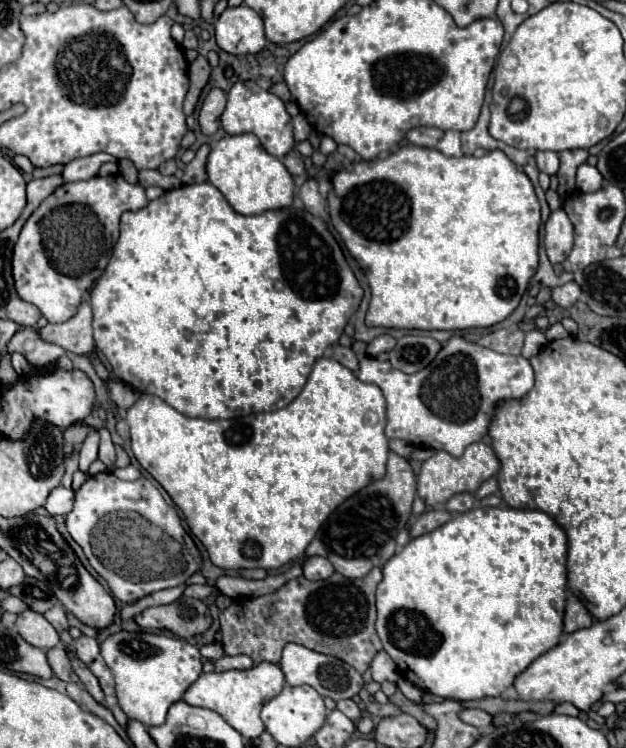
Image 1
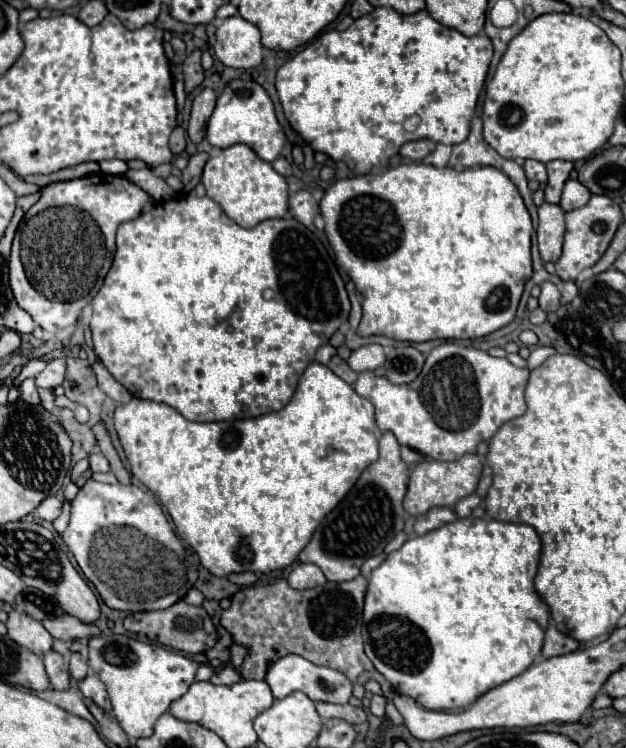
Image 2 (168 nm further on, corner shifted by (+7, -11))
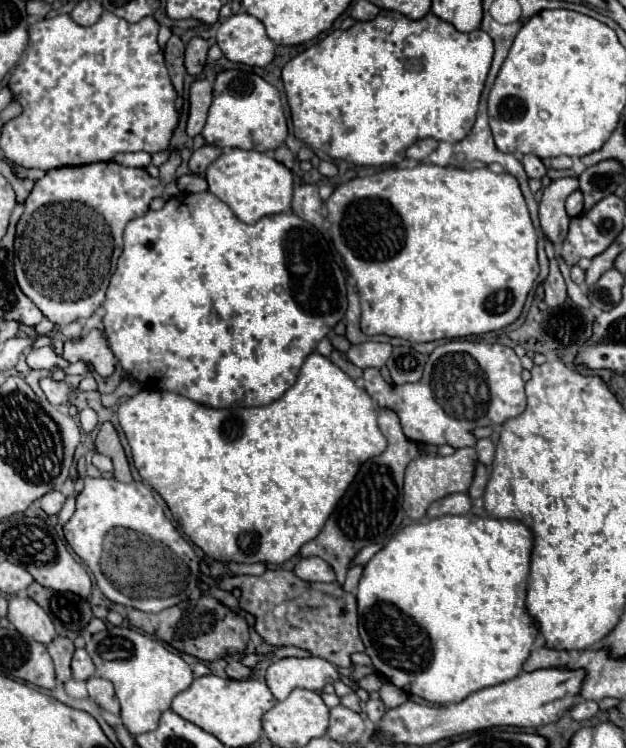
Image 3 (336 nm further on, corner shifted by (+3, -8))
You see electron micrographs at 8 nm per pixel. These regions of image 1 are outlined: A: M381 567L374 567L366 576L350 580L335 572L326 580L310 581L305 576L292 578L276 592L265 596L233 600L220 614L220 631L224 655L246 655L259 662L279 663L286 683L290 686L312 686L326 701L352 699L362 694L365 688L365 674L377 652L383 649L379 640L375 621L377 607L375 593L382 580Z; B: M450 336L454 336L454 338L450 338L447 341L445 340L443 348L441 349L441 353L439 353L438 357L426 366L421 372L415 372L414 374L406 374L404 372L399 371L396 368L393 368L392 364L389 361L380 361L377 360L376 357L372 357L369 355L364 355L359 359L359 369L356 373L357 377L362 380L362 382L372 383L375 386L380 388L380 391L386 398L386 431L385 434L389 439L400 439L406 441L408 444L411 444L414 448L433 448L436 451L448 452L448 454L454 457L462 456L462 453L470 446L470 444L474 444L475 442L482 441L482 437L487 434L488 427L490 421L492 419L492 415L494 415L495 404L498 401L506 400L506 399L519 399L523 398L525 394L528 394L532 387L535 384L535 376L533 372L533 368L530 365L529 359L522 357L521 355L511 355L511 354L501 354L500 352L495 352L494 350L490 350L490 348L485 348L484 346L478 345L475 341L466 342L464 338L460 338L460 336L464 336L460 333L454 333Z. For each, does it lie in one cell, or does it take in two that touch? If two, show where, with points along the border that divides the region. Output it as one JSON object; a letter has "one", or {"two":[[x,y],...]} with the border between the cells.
{"A":{"two":[[279,663],[282,649],[289,642],[294,642],[334,655],[362,675]]},"B":"one"}

